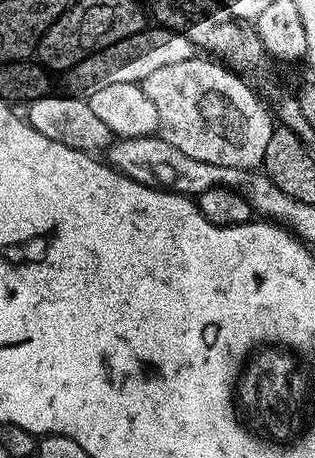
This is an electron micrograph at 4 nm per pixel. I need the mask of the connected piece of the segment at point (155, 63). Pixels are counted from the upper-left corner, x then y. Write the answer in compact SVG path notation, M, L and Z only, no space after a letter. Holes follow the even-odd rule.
M167 27L156 29L139 29L126 39L119 40L102 51L94 52L86 59L78 62L67 72L67 94L72 97L89 101L92 95L111 86L111 84L136 83L141 84L147 76L161 67L184 63L197 56L198 48L184 33L175 32ZM148 29L148 30L147 30Z

